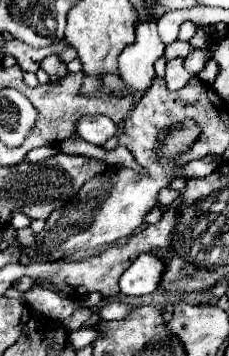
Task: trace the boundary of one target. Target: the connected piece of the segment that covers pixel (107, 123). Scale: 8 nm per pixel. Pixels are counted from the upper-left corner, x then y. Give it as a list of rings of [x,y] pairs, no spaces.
[[[82,115],[76,123],[76,133],[94,145],[104,145],[116,131],[116,123],[104,115]]]

